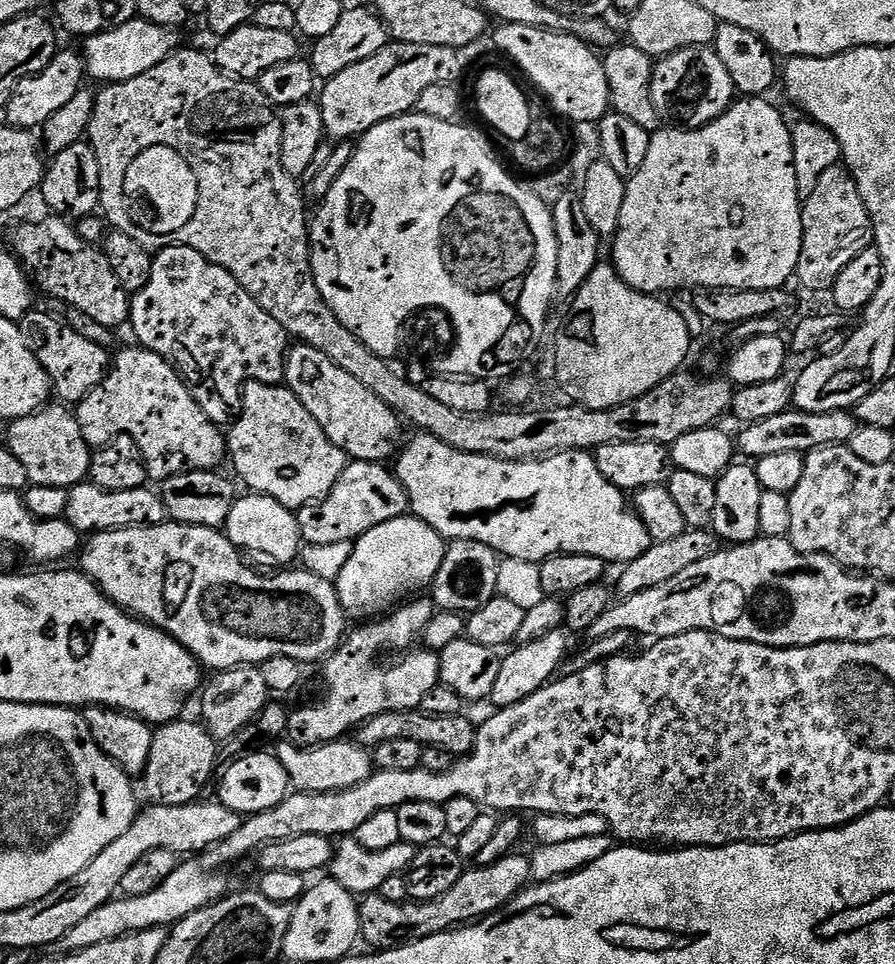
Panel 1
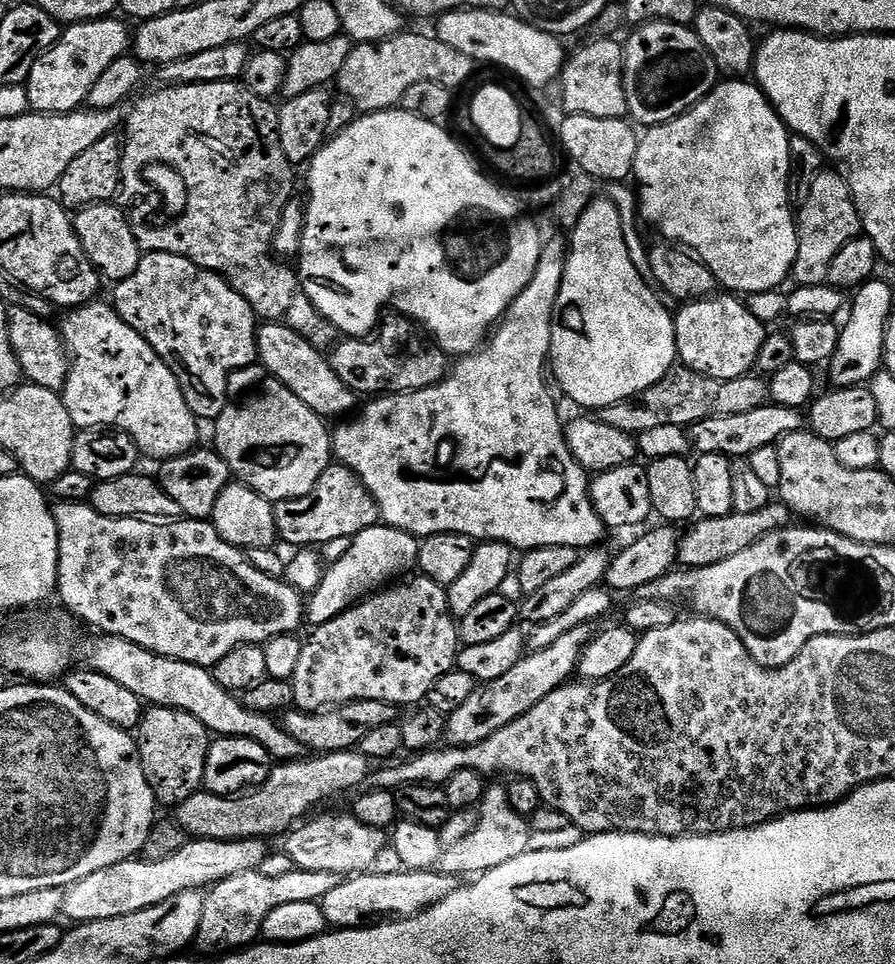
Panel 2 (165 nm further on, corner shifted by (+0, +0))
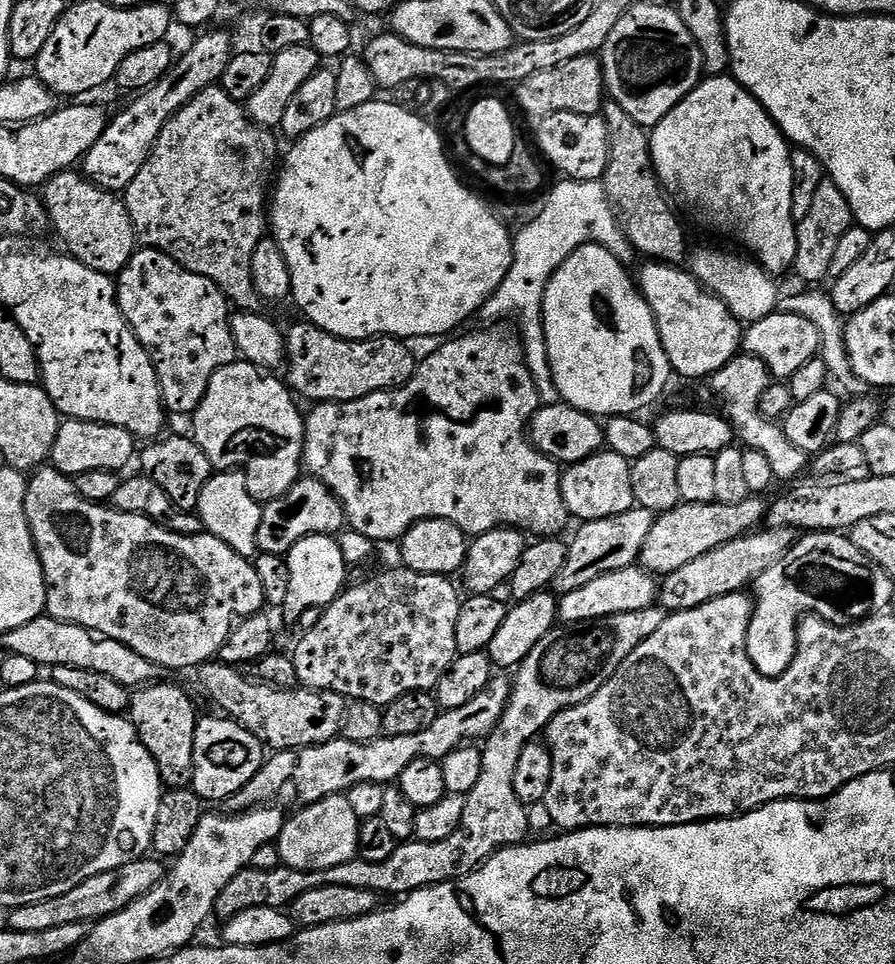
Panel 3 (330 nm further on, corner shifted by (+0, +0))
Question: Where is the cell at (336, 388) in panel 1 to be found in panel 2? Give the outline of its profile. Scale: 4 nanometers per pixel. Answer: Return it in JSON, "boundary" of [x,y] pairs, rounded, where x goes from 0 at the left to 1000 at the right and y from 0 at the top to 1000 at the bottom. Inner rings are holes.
{"boundary":[[[297,334],[287,341],[286,363],[292,381],[294,378],[298,384],[296,387],[321,400],[335,416],[363,436],[389,428],[400,415],[396,406],[382,396],[370,377],[364,376],[359,362],[351,360],[334,344],[315,334]]]}

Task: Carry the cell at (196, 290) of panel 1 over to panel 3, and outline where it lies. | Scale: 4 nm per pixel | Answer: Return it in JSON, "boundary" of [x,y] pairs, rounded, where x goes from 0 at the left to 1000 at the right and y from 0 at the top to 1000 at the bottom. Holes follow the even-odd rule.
{"boundary":[[[158,256],[134,282],[130,312],[174,381],[184,424],[207,433],[218,428],[235,400],[235,392],[248,380],[266,373],[258,344],[257,312],[250,302],[235,288],[208,280],[175,257]]]}

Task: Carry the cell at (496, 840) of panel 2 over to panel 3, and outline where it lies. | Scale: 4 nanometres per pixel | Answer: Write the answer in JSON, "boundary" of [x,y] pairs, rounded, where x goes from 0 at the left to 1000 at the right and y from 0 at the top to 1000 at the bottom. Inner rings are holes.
{"boundary":[[[730,629],[722,633],[704,633],[699,637],[682,637],[677,641],[656,643],[649,647],[622,649],[610,658],[610,662],[606,662],[606,666],[601,666],[601,670],[597,670],[597,674],[592,674],[592,678],[581,688],[581,692],[575,694],[572,723],[568,726],[568,732],[556,753],[540,769],[536,782],[539,803],[534,806],[534,815],[530,815],[530,820],[523,822],[521,844],[516,844],[516,857],[512,857],[512,861],[507,861],[503,869],[479,876],[467,870],[447,873],[444,874],[440,886],[431,890],[431,894],[409,894],[399,890],[382,898],[369,898],[369,902],[343,905],[316,898],[306,902],[288,902],[278,898],[261,907],[261,911],[257,911],[257,915],[253,918],[253,923],[244,927],[240,949],[242,951],[246,949],[246,954],[251,956],[261,952],[264,948],[270,948],[270,944],[279,944],[284,940],[294,938],[299,942],[321,943],[322,939],[328,936],[328,932],[342,927],[342,923],[355,923],[355,919],[400,919],[400,923],[418,923],[429,932],[434,929],[447,932],[469,921],[479,921],[486,917],[521,911],[530,902],[537,900],[553,884],[559,884],[563,880],[575,880],[578,876],[587,874],[592,867],[590,840],[579,828],[579,824],[574,824],[574,798],[579,795],[579,786],[583,783],[583,778],[589,772],[596,771],[602,765],[599,762],[602,759],[604,762],[611,756],[612,750],[623,741],[628,741],[628,737],[640,734],[664,724],[664,720],[668,720],[668,716],[673,716],[673,712],[677,712],[677,707],[686,703],[695,687],[699,687],[699,683],[704,683],[704,678],[708,678],[708,674],[713,674],[713,670],[717,670],[717,666],[722,666],[722,662],[726,662],[731,654],[735,654],[735,649],[740,649],[743,638],[741,631]]]}

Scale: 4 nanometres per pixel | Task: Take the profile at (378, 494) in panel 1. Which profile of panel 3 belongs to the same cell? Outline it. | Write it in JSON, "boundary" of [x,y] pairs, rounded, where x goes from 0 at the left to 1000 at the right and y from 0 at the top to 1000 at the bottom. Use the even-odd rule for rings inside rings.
{"boundary":[[[336,496],[320,512],[298,520],[293,526],[293,541],[288,546],[288,570],[304,577],[316,578],[343,556],[375,556],[384,552],[387,540],[382,521],[359,498]]]}

